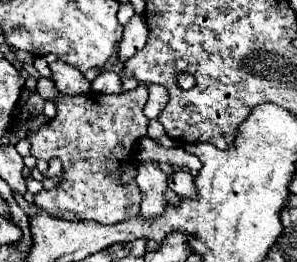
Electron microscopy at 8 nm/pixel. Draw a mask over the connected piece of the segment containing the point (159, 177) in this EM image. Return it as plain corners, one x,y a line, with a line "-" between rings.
140,162
138,166
138,186
142,192
142,220
154,220
164,214
166,198
164,192
168,188
166,174
152,162

